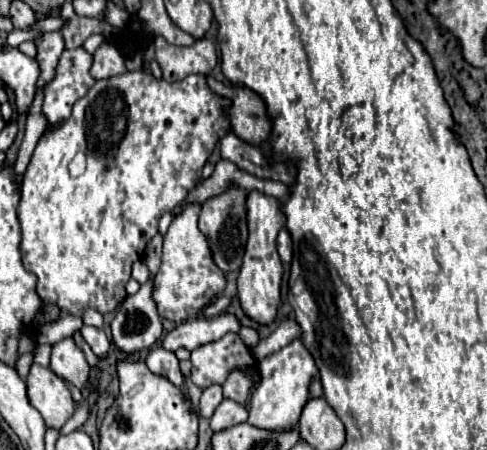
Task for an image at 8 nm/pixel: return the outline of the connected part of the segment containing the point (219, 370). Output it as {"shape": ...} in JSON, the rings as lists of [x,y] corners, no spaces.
{"shape":[[[227,333],[219,341],[197,347],[191,353],[191,361],[195,363],[191,369],[191,381],[203,389],[213,383],[223,385],[229,371],[235,367],[249,369],[255,377],[255,383],[259,383],[255,359],[251,357],[251,351],[241,343],[237,333]]]}

